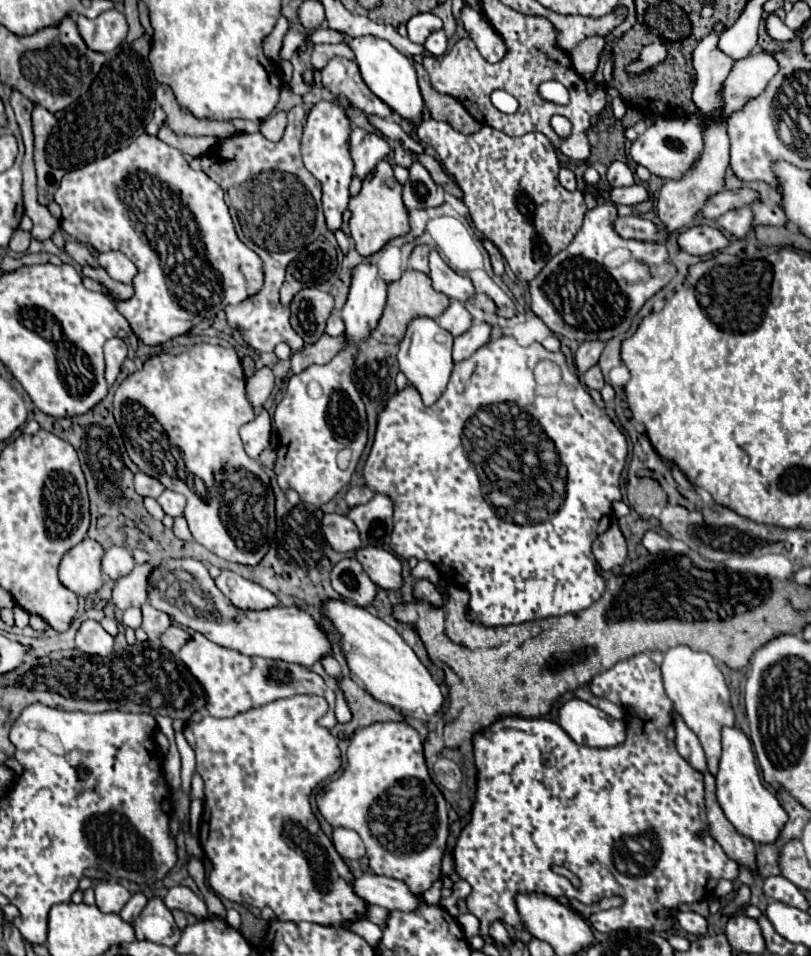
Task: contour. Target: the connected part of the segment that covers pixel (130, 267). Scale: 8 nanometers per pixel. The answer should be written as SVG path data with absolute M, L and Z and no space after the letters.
M116 250L102 252L98 256L98 262L110 274L110 278L114 278L118 282L124 282L124 284L130 284L132 278L136 276L136 272L138 272L136 266L122 252L116 252Z

